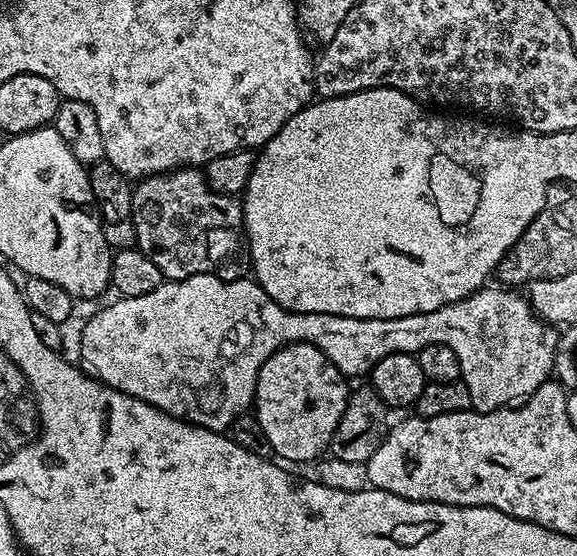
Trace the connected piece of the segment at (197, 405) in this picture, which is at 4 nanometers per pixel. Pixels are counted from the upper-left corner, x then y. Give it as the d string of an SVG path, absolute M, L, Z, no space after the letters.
M195 275L158 285L142 297L120 297L109 307L88 319L80 331L78 366L91 379L105 383L135 399L154 405L167 415L211 431L227 432L240 415L253 406L256 382L262 365L278 349L291 343L309 343L330 355L415 355L426 345L450 345L458 353L460 379L470 389L471 410L496 411L523 401L549 382L556 365L556 349L561 336L551 323L545 323L523 294L499 286L485 286L470 298L410 317L342 317L334 313L287 311L251 278L220 279L216 275Z

